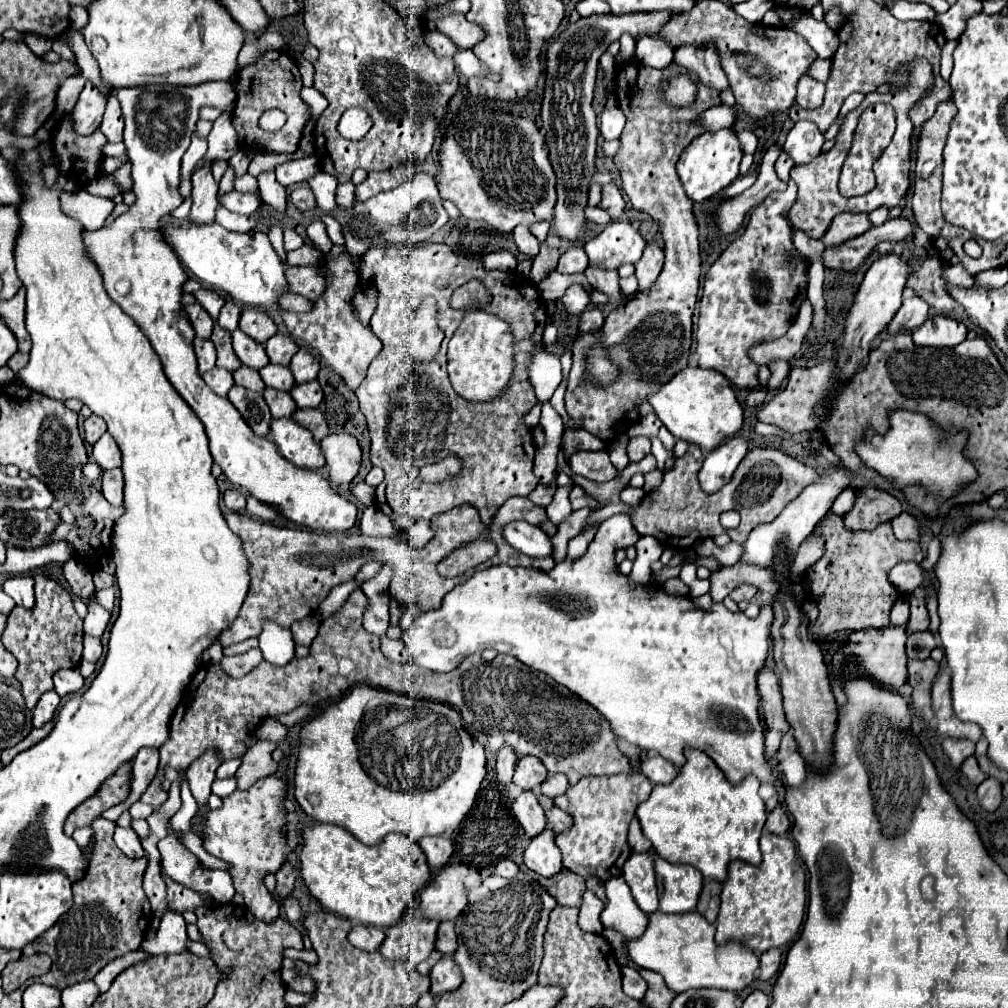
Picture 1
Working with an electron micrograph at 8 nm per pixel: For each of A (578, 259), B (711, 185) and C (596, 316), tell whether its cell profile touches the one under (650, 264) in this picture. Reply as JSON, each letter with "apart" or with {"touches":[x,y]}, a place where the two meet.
{"A":"apart","B":"apart","C":"apart"}

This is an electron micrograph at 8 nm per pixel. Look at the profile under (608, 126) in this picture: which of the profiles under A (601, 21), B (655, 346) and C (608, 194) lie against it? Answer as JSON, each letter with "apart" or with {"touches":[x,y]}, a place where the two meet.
{"A":{"touches":[598,126]},"B":{"touches":[625,120]},"C":"apart"}

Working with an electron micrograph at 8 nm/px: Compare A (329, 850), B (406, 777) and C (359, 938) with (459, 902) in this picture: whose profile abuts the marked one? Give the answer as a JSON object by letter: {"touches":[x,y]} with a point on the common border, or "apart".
{"A":{"touches":[427,882]},"B":{"touches":[442,867]},"C":"apart"}

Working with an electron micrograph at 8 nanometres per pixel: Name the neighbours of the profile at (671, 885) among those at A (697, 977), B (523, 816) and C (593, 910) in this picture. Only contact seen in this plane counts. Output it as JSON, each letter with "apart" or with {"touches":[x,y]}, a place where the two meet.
{"A":{"touches":[675,913]},"B":"apart","C":"apart"}

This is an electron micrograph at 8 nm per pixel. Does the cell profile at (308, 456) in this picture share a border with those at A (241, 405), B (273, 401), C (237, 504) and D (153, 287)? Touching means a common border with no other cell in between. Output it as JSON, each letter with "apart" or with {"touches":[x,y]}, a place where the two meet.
{"A":{"touches":[269,427]},"B":{"touches":[282,417]},"C":"apart","D":{"touches":[285,458]}}

